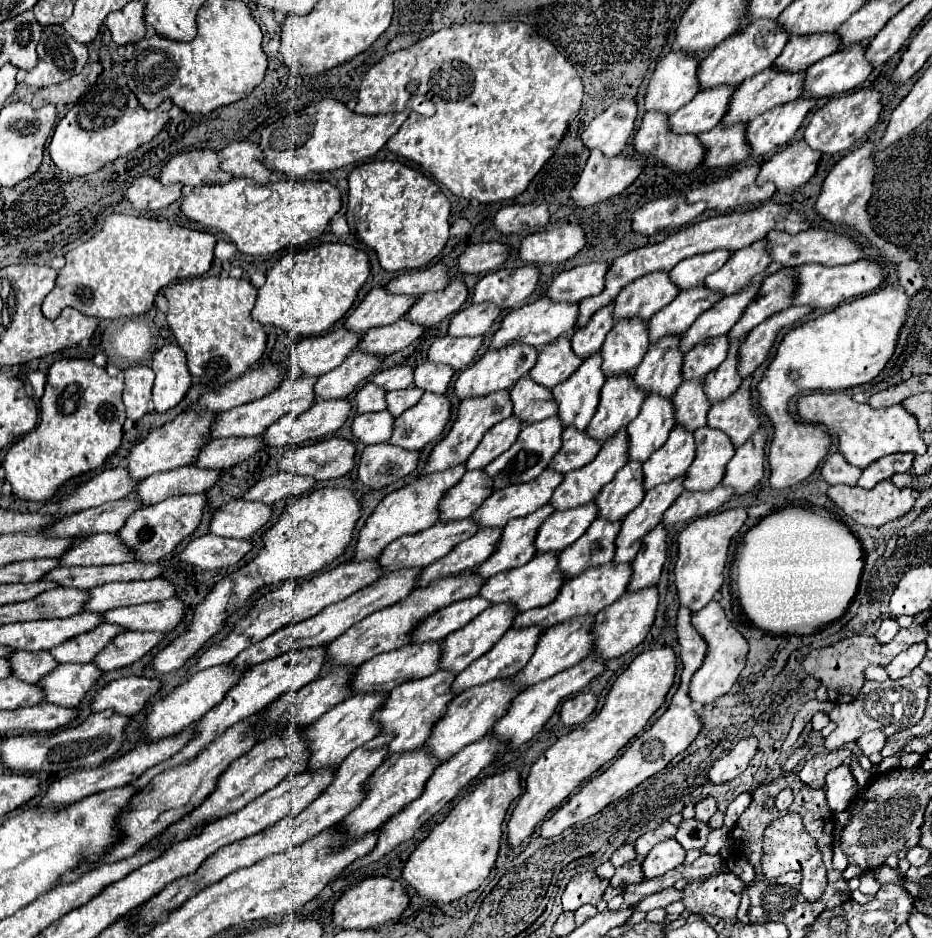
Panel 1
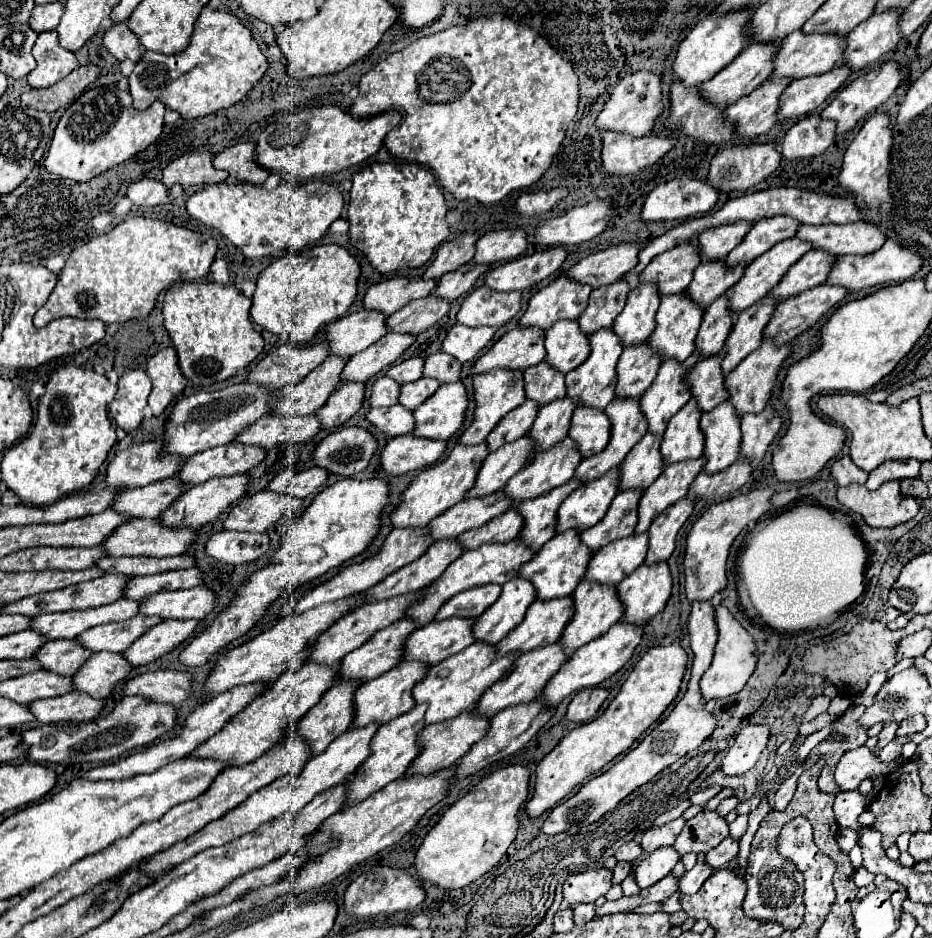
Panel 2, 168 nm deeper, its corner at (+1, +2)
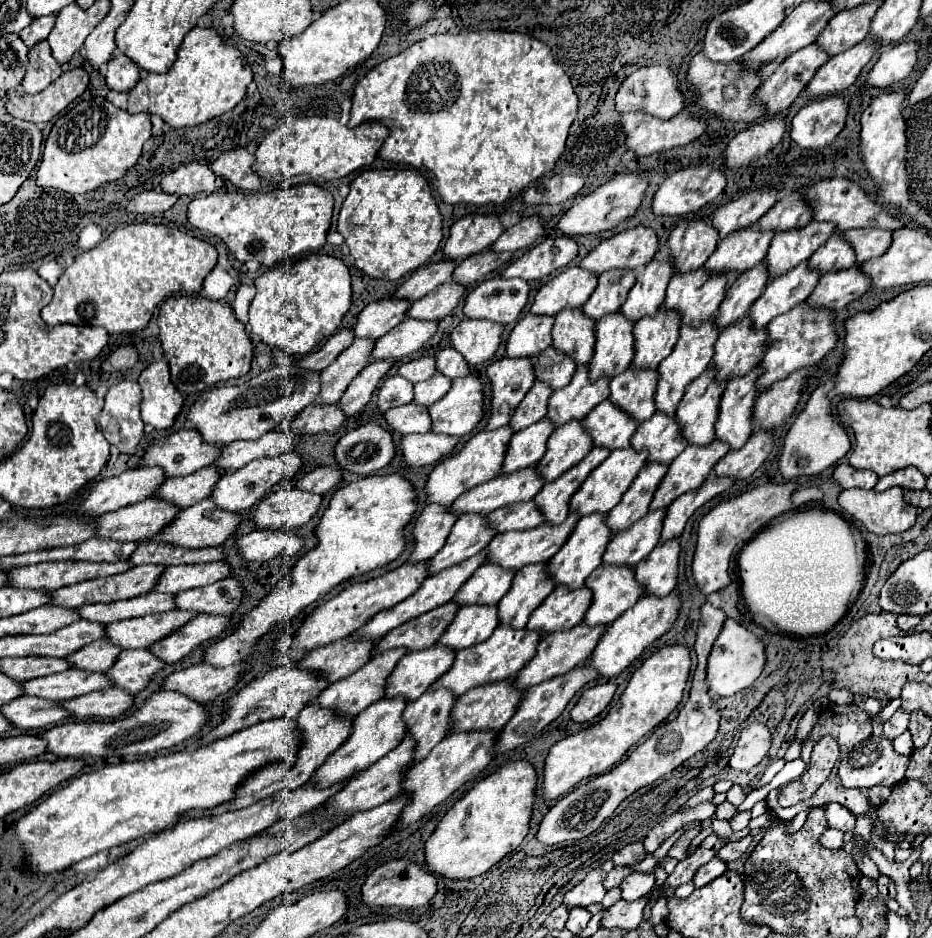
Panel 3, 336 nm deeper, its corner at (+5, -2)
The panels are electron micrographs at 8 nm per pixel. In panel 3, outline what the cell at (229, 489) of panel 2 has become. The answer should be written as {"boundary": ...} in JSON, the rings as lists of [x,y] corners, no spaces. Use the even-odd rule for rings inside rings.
{"boundary":[[[289,451],[289,453],[283,453],[283,455],[277,455],[275,459],[259,459],[259,461],[253,461],[245,467],[241,467],[239,471],[235,473],[229,473],[229,475],[221,475],[221,479],[217,481],[217,485],[213,487],[209,499],[217,505],[217,509],[221,511],[235,511],[235,513],[245,513],[247,509],[251,509],[257,501],[261,501],[269,491],[271,487],[285,479],[285,477],[291,477],[299,471],[301,467],[301,457],[295,453],[295,451]]]}

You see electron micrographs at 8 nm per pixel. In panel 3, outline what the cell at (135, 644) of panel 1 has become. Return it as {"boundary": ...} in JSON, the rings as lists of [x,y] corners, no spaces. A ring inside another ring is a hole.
{"boundary":[[[195,615],[193,619],[189,619],[189,623],[185,623],[177,631],[155,641],[149,647],[149,651],[165,663],[175,663],[183,659],[189,651],[199,647],[203,641],[219,637],[221,631],[227,627],[227,623],[229,623],[229,617]]]}

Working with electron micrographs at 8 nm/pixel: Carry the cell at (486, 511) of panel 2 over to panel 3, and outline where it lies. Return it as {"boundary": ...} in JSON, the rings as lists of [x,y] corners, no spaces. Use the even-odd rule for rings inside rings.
{"boundary":[[[533,467],[517,471],[513,475],[499,475],[497,479],[491,479],[487,483],[481,483],[479,487],[473,487],[471,491],[465,491],[451,505],[451,513],[455,517],[471,513],[487,515],[509,503],[531,501],[541,487],[543,483],[541,479],[537,479]]]}

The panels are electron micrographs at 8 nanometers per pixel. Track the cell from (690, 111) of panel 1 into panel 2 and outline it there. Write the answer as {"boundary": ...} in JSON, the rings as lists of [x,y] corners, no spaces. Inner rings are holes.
{"boundary":[[[775,41],[775,43],[749,43],[745,47],[745,51],[741,51],[725,69],[721,69],[713,79],[709,79],[701,85],[703,97],[707,97],[711,103],[717,103],[717,105],[731,105],[739,97],[749,95],[753,89],[757,89],[769,77],[769,71],[773,71],[773,51],[777,51],[777,43],[779,41]]]}

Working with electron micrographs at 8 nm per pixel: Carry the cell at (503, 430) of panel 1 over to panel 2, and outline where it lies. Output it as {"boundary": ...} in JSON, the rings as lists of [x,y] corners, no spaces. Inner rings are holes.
{"boundary":[[[527,399],[523,405],[519,405],[517,409],[509,411],[499,421],[499,425],[489,433],[489,437],[487,437],[489,451],[495,451],[497,447],[501,447],[505,443],[511,443],[511,441],[527,435],[529,427],[533,427],[537,411],[539,411],[539,405],[533,403],[533,399]]]}

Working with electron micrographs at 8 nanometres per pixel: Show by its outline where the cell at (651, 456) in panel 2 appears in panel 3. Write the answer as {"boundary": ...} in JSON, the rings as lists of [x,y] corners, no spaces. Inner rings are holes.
{"boundary":[[[655,413],[649,423],[641,423],[641,427],[637,427],[631,437],[631,447],[635,451],[647,451],[645,465],[671,465],[671,461],[685,449],[681,439],[677,439],[677,423],[673,423],[673,419],[675,417]]]}

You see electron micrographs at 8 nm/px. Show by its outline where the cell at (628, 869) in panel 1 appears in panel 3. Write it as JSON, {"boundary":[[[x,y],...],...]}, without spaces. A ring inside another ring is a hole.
{"boundary":[[[613,867],[609,873],[607,873],[607,877],[605,877],[605,889],[613,889],[613,887],[619,887],[621,885],[621,881],[629,875],[631,871],[629,871],[629,867]]]}

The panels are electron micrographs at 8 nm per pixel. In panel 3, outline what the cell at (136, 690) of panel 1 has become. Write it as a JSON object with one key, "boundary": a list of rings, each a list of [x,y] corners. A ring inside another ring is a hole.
{"boundary":[[[193,665],[183,671],[171,673],[163,681],[163,689],[179,691],[185,697],[205,703],[209,699],[215,699],[221,693],[227,693],[231,687],[235,687],[241,671],[245,665],[233,665],[233,667],[209,667],[209,665]]]}

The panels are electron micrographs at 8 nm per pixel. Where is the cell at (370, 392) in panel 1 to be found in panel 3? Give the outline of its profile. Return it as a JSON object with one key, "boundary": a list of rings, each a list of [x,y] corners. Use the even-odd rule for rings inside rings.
{"boundary":[[[399,375],[387,377],[383,381],[383,385],[379,387],[377,405],[379,405],[381,411],[411,403],[411,401],[413,401],[413,385],[407,379],[399,377]]]}

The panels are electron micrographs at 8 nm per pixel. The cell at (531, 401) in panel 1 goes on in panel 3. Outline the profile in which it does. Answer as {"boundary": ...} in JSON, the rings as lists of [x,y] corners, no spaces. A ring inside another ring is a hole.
{"boundary":[[[553,347],[541,351],[533,363],[535,379],[547,383],[553,391],[565,387],[573,377],[575,369],[577,369],[575,363],[567,355],[561,355],[559,351],[555,351]]]}

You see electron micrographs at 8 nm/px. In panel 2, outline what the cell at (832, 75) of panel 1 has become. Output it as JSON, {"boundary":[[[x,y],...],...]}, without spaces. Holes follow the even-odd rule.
{"boundary":[[[889,11],[889,15],[871,15],[865,23],[859,23],[847,35],[847,67],[851,67],[851,71],[861,71],[895,49],[901,39],[901,31],[897,27],[899,19],[901,11]]]}

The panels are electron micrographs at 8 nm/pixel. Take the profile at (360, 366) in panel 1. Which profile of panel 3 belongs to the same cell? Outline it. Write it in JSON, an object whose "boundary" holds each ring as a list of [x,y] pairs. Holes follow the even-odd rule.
{"boundary":[[[405,319],[375,343],[371,351],[371,361],[383,361],[383,359],[399,361],[409,353],[417,351],[421,345],[425,345],[435,331],[437,323],[421,323],[415,319]]]}

